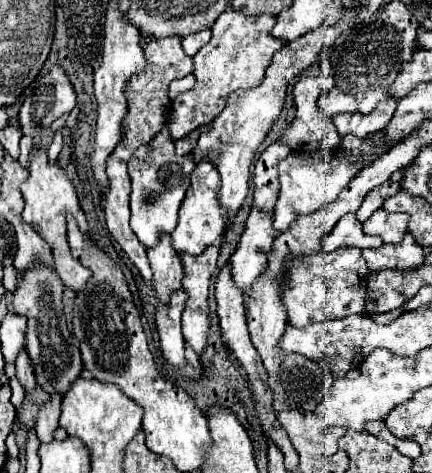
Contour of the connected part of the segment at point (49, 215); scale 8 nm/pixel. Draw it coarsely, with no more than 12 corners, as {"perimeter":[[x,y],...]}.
{"perimeter":[[34,149],[24,221],[50,245],[56,273],[74,291],[90,271],[72,259],[66,213],[88,233],[66,171]]}

